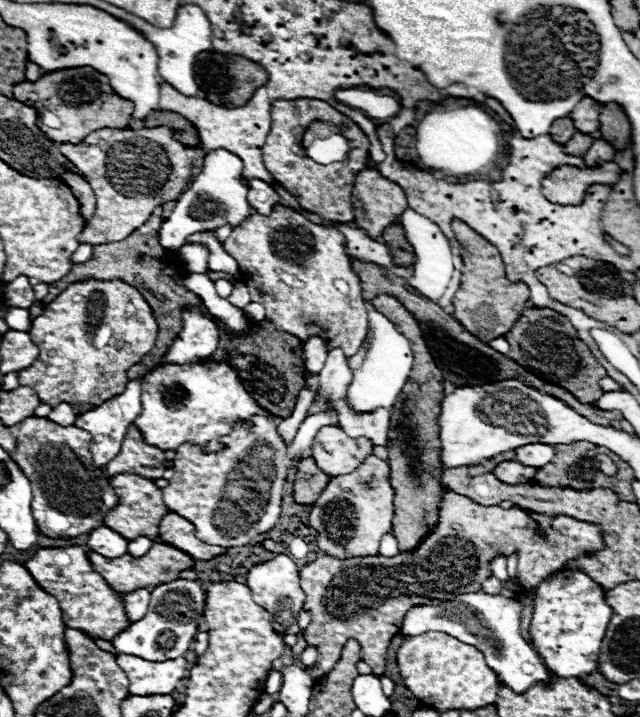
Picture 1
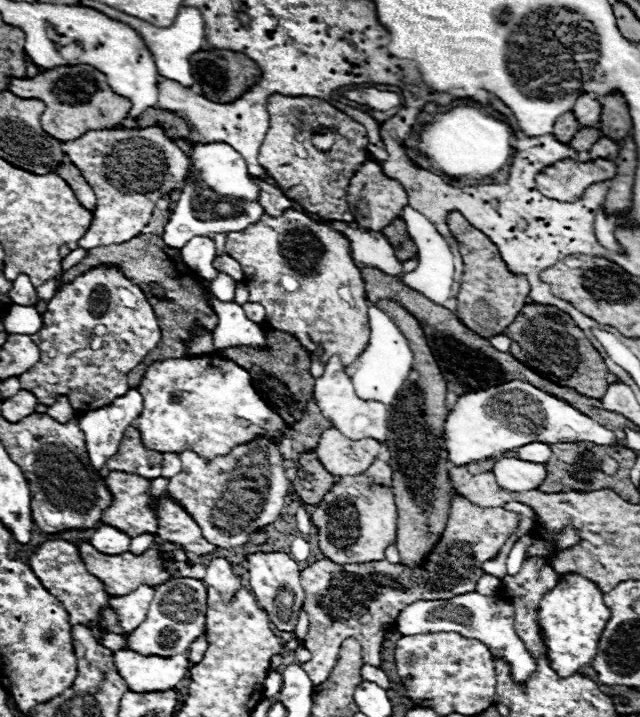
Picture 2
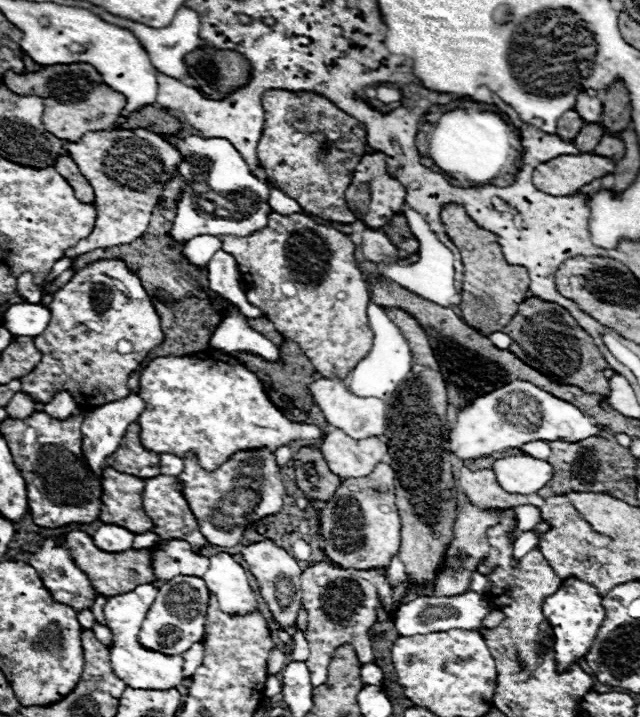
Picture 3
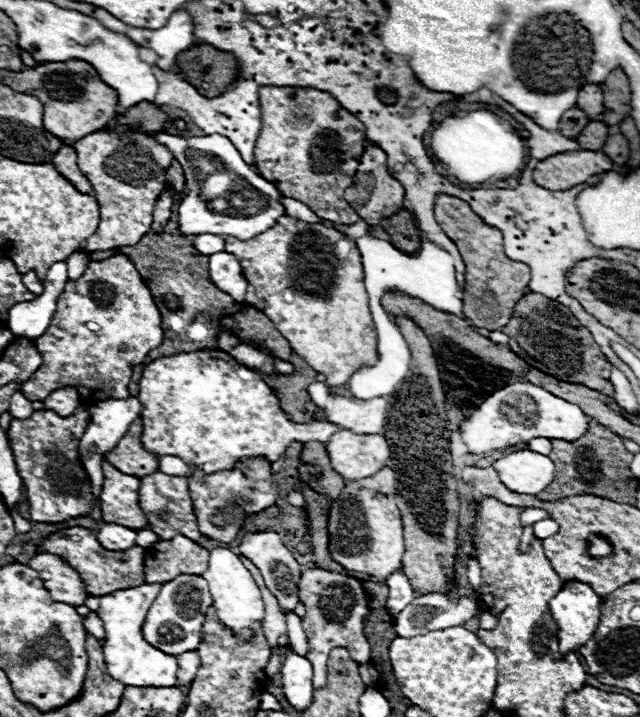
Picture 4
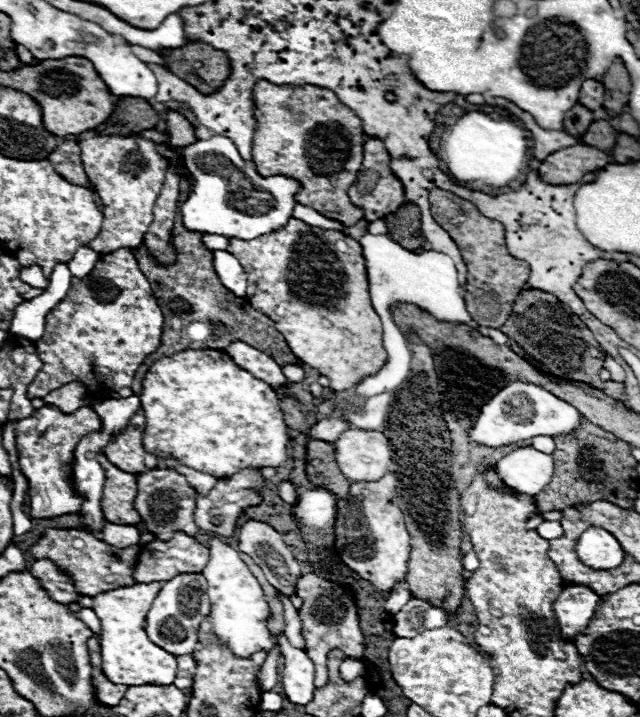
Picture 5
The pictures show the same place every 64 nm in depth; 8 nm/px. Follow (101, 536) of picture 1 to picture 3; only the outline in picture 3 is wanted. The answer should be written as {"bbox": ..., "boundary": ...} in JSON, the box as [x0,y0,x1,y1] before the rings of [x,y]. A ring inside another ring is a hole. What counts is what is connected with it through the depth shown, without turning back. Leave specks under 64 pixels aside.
{"bbox":[94,524,134,552],"boundary":[[[102,524],[94,534],[94,542],[100,550],[106,550],[106,552],[130,550],[134,542],[134,534],[116,524]]]}

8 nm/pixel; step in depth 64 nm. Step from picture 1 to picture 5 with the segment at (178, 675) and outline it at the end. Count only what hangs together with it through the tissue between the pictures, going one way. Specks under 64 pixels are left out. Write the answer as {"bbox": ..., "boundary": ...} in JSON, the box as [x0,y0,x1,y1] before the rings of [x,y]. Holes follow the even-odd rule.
{"bbox":[92,582,176,686],"boundary":[[[164,582],[135,583],[119,587],[94,596],[92,610],[100,618],[100,646],[102,646],[102,672],[108,680],[116,684],[140,686],[140,684],[160,684],[168,686],[176,678],[176,656],[168,654],[146,636],[146,614],[160,592]]]}

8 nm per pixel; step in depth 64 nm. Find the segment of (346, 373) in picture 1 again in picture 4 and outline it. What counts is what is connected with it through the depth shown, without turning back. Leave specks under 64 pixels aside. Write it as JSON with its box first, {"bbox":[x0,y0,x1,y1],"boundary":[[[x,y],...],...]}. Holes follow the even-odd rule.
{"bbox":[308,382,386,434],"boundary":[[[312,382],[308,394],[326,412],[326,420],[356,434],[382,434],[386,418],[386,398],[352,400],[332,394],[326,382]]]}

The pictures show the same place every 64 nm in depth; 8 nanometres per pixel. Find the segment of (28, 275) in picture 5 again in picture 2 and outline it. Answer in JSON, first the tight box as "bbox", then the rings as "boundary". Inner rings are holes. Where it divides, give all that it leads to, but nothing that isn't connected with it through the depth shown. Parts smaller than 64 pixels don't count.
{"bbox":[10,276,38,306],"boundary":[[[18,276],[14,280],[14,286],[10,290],[10,296],[12,296],[12,302],[16,304],[24,304],[24,306],[34,306],[38,302],[38,296],[36,296],[36,288],[32,286],[30,278],[28,276]]]}

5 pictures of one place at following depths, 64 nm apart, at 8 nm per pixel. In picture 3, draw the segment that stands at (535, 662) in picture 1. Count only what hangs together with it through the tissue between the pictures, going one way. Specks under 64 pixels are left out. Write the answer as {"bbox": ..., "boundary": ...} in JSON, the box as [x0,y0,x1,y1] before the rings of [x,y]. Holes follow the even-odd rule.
{"bbox":[392,592,496,636],"boundary":[[[466,592],[458,596],[418,596],[416,600],[404,604],[400,610],[392,614],[394,626],[400,636],[416,636],[416,634],[428,634],[428,632],[444,632],[452,628],[462,630],[476,630],[484,632],[486,628],[480,628],[480,622],[486,614],[496,610],[496,606],[488,604],[488,598],[476,592]]]}

